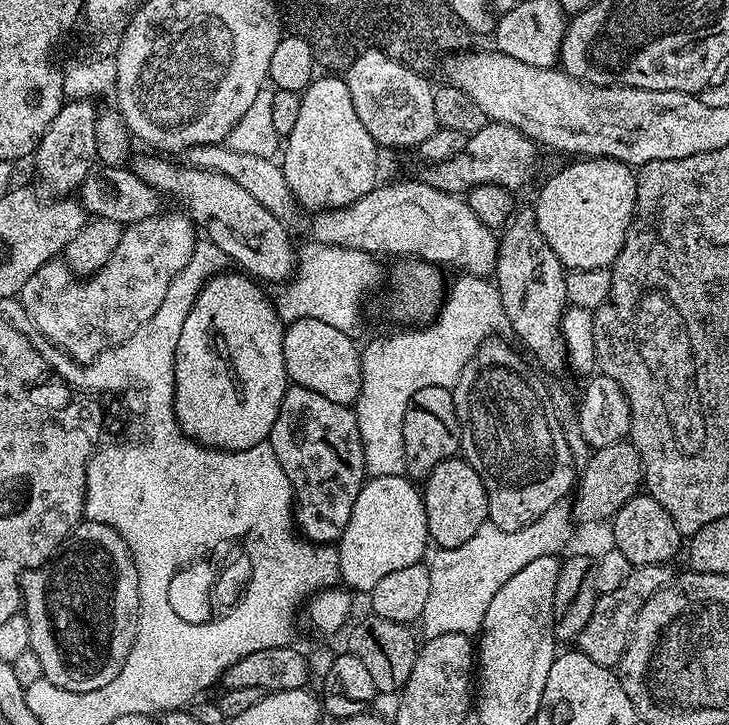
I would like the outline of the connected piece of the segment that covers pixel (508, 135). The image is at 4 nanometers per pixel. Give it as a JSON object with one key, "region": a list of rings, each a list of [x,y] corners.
{"region":[[[490,122],[482,126],[482,130],[468,137],[462,154],[454,154],[454,158],[437,164],[428,164],[422,173],[422,179],[425,184],[438,190],[457,194],[466,194],[474,186],[483,184],[517,190],[516,188],[526,187],[532,180],[532,171],[536,168],[536,151],[536,141],[522,134],[514,126]]]}

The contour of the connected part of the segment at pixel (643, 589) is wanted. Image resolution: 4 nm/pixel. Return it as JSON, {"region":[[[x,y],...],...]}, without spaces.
{"region":[[[641,564],[633,567],[630,578],[626,578],[626,582],[618,586],[618,590],[599,593],[592,617],[575,639],[575,647],[582,654],[586,654],[586,658],[598,662],[598,666],[615,669],[626,650],[628,639],[632,636],[632,629],[636,626],[636,619],[642,606],[646,606],[651,596],[673,580],[674,572],[671,572],[670,569],[668,564]]]}

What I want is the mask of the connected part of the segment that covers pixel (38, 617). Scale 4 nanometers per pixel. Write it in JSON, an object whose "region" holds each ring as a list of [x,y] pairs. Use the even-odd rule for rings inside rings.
{"region":[[[90,519],[73,528],[56,555],[22,577],[22,615],[30,622],[30,650],[42,662],[44,679],[62,690],[85,692],[106,686],[122,670],[138,634],[138,570],[118,530]]]}

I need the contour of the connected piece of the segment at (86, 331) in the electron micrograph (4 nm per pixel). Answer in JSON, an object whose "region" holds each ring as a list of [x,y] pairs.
{"region":[[[180,210],[167,212],[127,225],[118,246],[114,246],[114,254],[110,254],[110,262],[106,262],[106,266],[99,270],[100,284],[76,282],[80,284],[70,285],[64,292],[64,308],[52,308],[50,285],[33,282],[22,286],[18,299],[32,319],[32,324],[50,343],[57,344],[71,360],[85,365],[98,358],[98,354],[126,342],[126,338],[130,338],[134,330],[138,330],[138,326],[150,322],[158,306],[162,306],[162,298],[165,297],[166,290],[170,290],[174,274],[178,274],[178,270],[182,270],[182,266],[190,262],[190,254],[194,254],[198,239],[198,228],[191,216]]]}

